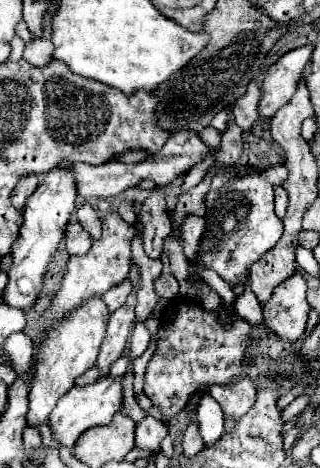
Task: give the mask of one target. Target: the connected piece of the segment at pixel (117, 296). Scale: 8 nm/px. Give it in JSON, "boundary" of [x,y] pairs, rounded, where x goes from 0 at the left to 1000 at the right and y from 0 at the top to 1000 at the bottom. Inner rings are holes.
{"boundary":[[[394,594],[394,598],[381,598],[381,607],[363,607],[356,615],[344,615],[319,632],[319,641],[338,650],[344,667],[356,667],[363,658],[375,658],[394,645],[394,637],[413,628],[413,620],[419,620],[419,607],[406,607],[406,594]]]}

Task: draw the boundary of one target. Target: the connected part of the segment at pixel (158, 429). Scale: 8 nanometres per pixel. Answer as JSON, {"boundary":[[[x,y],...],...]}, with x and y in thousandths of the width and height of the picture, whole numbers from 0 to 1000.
{"boundary":[[[456,889],[444,902],[425,906],[425,953],[438,962],[488,966],[519,927],[525,927],[525,910],[513,902],[475,889]]]}

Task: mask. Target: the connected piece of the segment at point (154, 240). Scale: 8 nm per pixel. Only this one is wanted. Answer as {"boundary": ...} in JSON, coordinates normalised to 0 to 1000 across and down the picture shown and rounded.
{"boundary":[[[481,402],[475,419],[438,440],[438,453],[431,453],[431,466],[438,466],[438,479],[444,479],[444,526],[450,526],[450,534],[469,551],[494,551],[494,556],[513,543],[513,513],[538,496],[538,470],[519,453],[525,444],[519,444],[519,427],[513,427],[506,406],[513,402]]]}

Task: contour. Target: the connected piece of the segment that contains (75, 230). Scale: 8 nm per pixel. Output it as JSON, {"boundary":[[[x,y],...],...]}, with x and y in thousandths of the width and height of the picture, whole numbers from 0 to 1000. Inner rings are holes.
{"boundary":[[[244,474],[206,479],[200,513],[206,513],[213,543],[231,543],[231,547],[263,547],[288,526],[288,509],[275,504],[275,496]]]}

